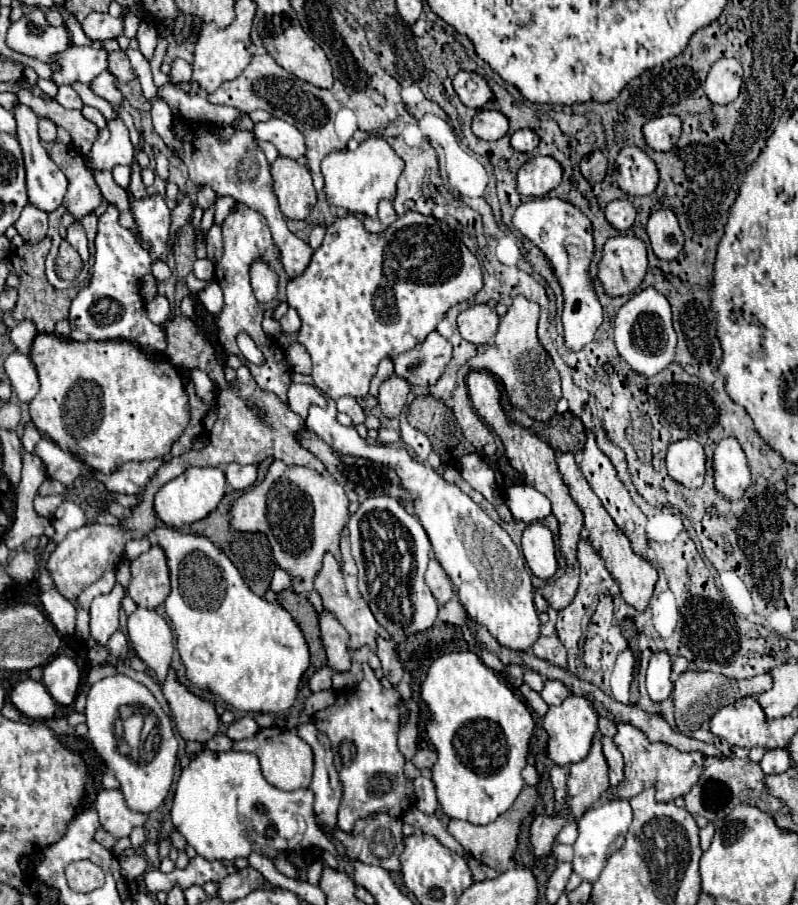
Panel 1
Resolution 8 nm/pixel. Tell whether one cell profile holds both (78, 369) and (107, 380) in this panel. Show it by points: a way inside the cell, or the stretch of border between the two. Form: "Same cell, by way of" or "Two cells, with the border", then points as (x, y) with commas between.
Same cell, by way of (92, 370)

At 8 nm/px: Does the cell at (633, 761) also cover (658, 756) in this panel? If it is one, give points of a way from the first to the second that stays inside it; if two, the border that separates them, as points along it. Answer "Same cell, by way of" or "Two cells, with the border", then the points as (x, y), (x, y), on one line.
Same cell, by way of (646, 765)

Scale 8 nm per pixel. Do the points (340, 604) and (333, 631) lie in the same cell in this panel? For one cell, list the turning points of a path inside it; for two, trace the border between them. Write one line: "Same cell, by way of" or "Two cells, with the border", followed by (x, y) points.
Two cells, with the border (324, 611), (334, 614), (337, 617), (337, 620), (339, 620), (339, 622), (343, 625), (343, 628), (349, 633), (350, 638), (348, 647), (351, 652)

